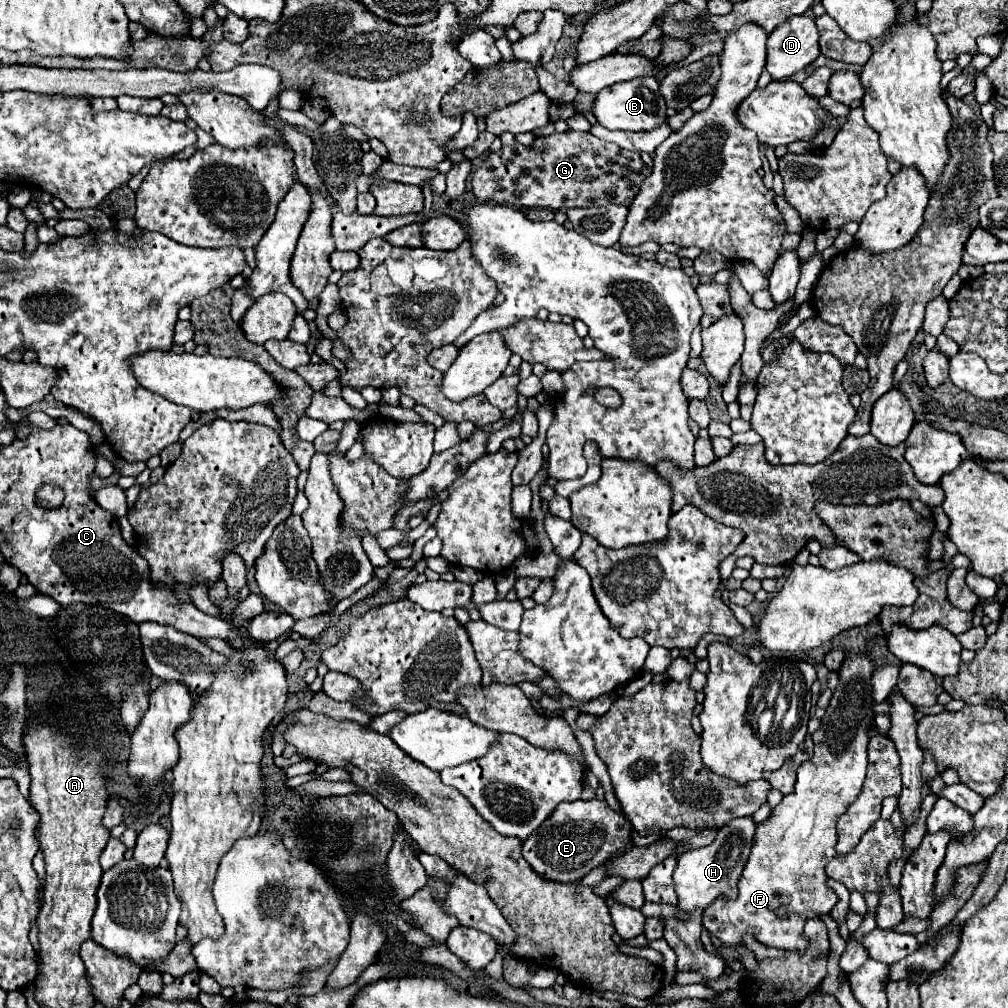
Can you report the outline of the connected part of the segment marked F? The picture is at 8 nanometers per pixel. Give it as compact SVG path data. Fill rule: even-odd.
M853 654L839 670L839 686L833 692L831 704L821 720L821 728L813 734L815 742L815 754L809 762L801 764L797 770L797 784L795 792L785 796L781 804L775 808L775 812L757 826L755 832L755 844L751 848L751 856L747 860L747 866L739 880L739 898L737 900L715 900L703 910L703 928L707 928L713 936L719 938L723 944L719 948L719 956L725 962L739 960L739 954L733 950L741 944L741 936L745 932L755 934L759 942L781 948L781 950L801 950L807 948L807 940L803 938L803 922L807 918L827 914L833 910L833 906L839 902L837 894L825 884L827 874L825 866L835 856L835 822L837 818L849 808L849 804L859 796L863 780L865 780L865 768L867 768L867 728L873 722L875 714L871 712L873 698L871 698L871 674L873 666L865 656Z

